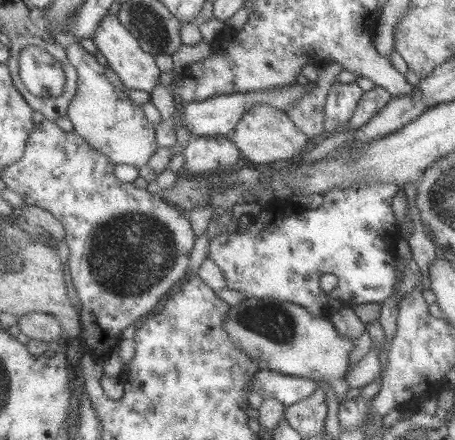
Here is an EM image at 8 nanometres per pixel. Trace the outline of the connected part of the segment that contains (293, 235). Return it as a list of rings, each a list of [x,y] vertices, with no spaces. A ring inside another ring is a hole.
[[[364,175],[356,185],[351,185],[347,190],[343,188],[333,188],[323,194],[323,201],[315,208],[309,208],[305,201],[297,199],[292,201],[287,200],[265,200],[261,202],[261,211],[257,214],[251,214],[252,222],[248,225],[248,229],[244,231],[220,232],[218,236],[209,242],[207,257],[218,266],[221,274],[224,276],[225,288],[228,290],[236,290],[244,295],[244,298],[272,298],[280,302],[291,302],[297,304],[302,308],[306,308],[312,316],[323,316],[330,313],[331,309],[337,303],[346,303],[349,305],[361,305],[366,303],[382,303],[385,298],[390,296],[393,292],[395,280],[395,262],[396,250],[395,246],[398,240],[401,239],[401,232],[399,231],[399,223],[394,218],[394,213],[391,207],[391,202],[394,193],[398,190],[394,183],[380,183],[376,184],[374,179],[370,179],[368,175]],[[322,274],[334,274],[337,280],[337,286],[330,292],[324,292],[318,287],[318,278]]]

